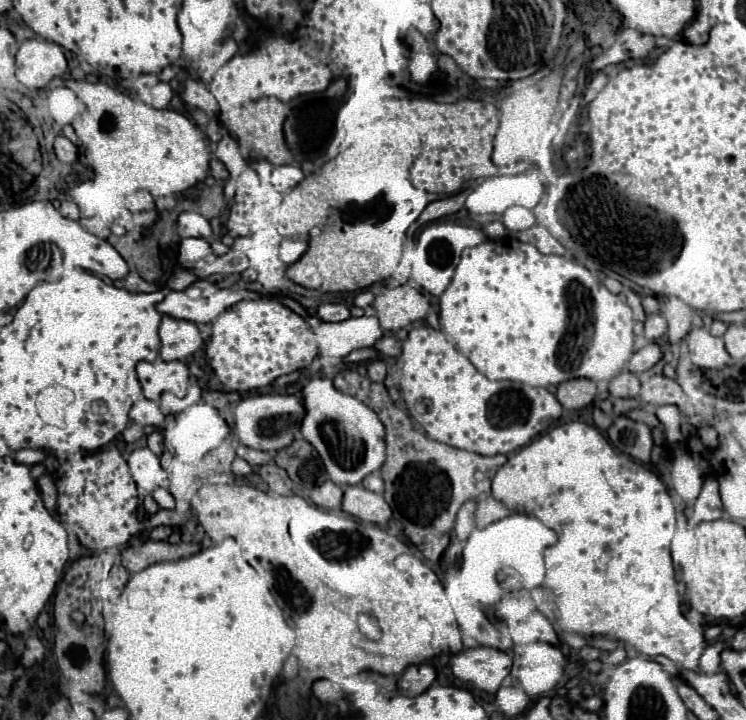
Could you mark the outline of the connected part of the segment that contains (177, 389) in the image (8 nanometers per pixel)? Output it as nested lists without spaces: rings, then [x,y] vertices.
[[[156,358],[156,362],[140,362],[136,366],[138,380],[142,384],[144,398],[158,402],[160,394],[170,390],[178,398],[186,396],[188,388],[188,366],[184,362],[164,362]]]

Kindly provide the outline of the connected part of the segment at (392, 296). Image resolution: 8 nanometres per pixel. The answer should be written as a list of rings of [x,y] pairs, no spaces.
[[[398,286],[392,290],[384,290],[374,300],[376,318],[384,332],[402,330],[416,320],[422,320],[430,308],[424,294],[416,292],[410,286]]]

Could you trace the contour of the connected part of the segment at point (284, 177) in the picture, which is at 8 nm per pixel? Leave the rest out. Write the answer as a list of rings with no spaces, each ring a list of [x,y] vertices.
[[[288,164],[288,166],[276,166],[272,170],[272,178],[270,178],[270,184],[274,186],[274,190],[278,190],[280,194],[288,192],[290,188],[294,188],[300,180],[304,178],[300,166],[296,164]]]

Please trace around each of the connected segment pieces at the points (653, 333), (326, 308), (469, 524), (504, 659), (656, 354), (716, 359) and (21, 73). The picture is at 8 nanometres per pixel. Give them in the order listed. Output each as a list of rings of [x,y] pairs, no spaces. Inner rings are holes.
[[[650,314],[644,322],[644,338],[654,342],[654,340],[660,340],[668,330],[668,324],[664,320],[664,316],[660,314]]]
[[[322,304],[318,308],[318,318],[324,322],[342,322],[350,318],[350,312],[344,304]]]
[[[468,500],[462,504],[462,508],[456,516],[456,524],[454,524],[454,536],[458,540],[466,540],[470,536],[470,532],[474,530],[474,510],[476,510],[474,500]]]
[[[468,648],[450,660],[452,674],[474,688],[496,692],[502,680],[510,674],[512,660],[506,652],[496,648]]]
[[[648,344],[642,350],[638,350],[630,360],[628,360],[628,370],[634,374],[650,370],[658,360],[662,358],[662,350],[658,344]]]
[[[694,328],[686,336],[688,356],[692,364],[702,368],[724,368],[730,360],[730,354],[724,348],[724,340],[712,336],[704,328]]]
[[[26,40],[16,54],[16,76],[26,88],[44,88],[68,68],[62,48],[48,40]]]

